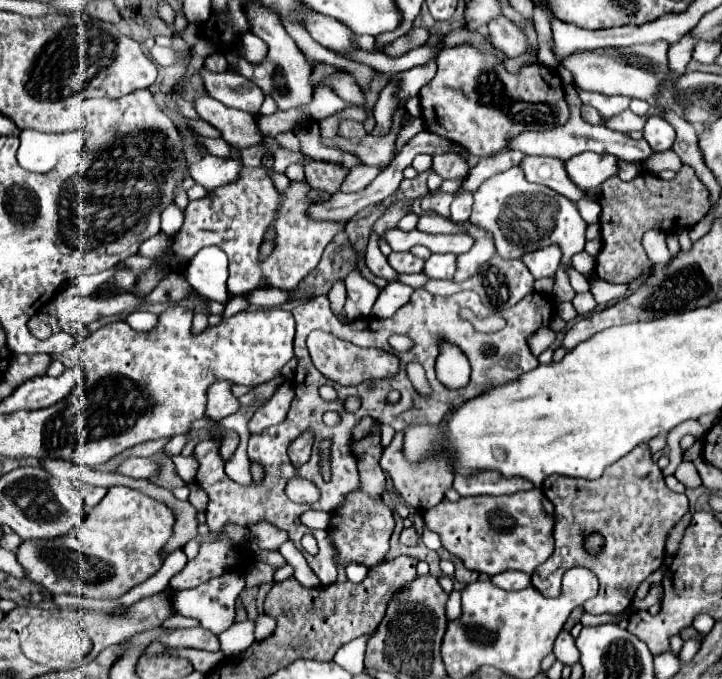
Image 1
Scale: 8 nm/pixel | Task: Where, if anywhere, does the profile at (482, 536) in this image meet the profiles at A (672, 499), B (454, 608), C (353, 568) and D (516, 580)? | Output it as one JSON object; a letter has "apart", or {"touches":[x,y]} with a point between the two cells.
{"A":{"touches":[553,547]},"B":"apart","C":"apart","D":{"touches":[513,570]}}

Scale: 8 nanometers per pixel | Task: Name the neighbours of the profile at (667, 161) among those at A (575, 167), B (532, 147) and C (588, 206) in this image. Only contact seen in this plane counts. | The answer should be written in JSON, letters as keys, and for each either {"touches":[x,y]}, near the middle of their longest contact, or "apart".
{"A":"apart","B":{"touches":[649,157]},"C":"apart"}

